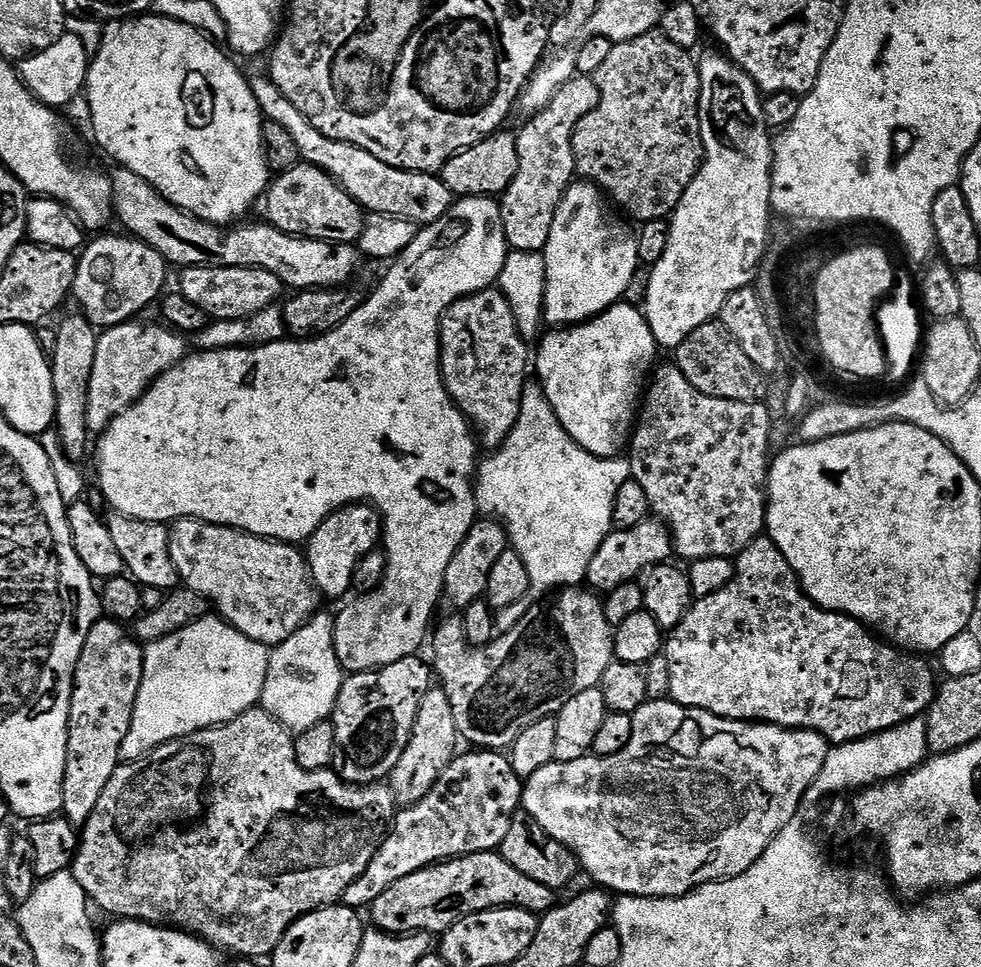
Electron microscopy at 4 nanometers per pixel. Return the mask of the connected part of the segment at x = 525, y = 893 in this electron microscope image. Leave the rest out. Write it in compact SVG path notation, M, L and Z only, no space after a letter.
M499 851L479 852L443 860L414 874L406 874L406 878L398 878L386 894L378 894L370 913L376 923L373 925L381 932L443 934L462 918L491 908L524 908L527 912L546 913L556 907L556 896L550 886L542 886L542 882L534 882L534 878L522 874L522 870L514 870Z

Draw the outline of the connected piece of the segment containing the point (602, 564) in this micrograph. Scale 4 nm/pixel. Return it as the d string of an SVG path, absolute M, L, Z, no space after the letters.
M649 518L638 522L638 526L621 528L608 533L608 537L598 546L598 554L590 558L587 587L597 594L613 592L618 586L631 584L644 575L655 564L666 564L673 559L674 545L672 534L662 520Z

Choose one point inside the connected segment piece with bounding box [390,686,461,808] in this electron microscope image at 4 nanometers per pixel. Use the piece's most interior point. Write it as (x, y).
(432, 746)

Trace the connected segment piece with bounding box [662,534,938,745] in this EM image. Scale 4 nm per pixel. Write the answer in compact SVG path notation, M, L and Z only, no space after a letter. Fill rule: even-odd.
M767 535L750 542L734 563L736 577L722 590L699 597L682 622L667 633L662 654L670 666L668 696L675 704L706 710L727 720L805 728L822 734L833 745L864 740L927 713L938 691L937 673L934 668L932 673L924 661L927 659L881 642L851 616L827 612L815 604L801 588L782 550Z

